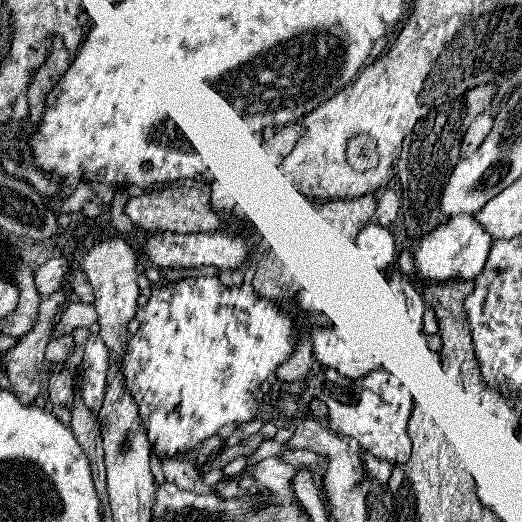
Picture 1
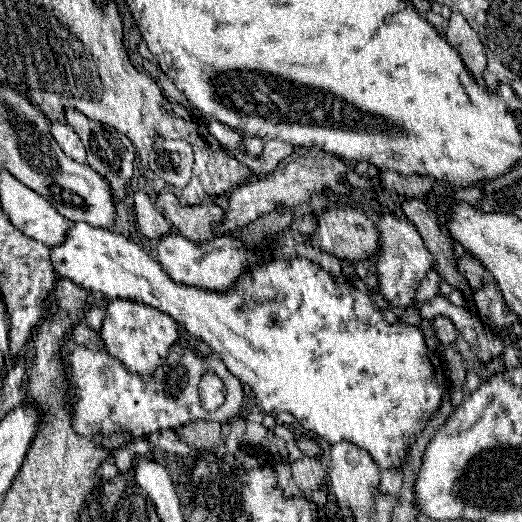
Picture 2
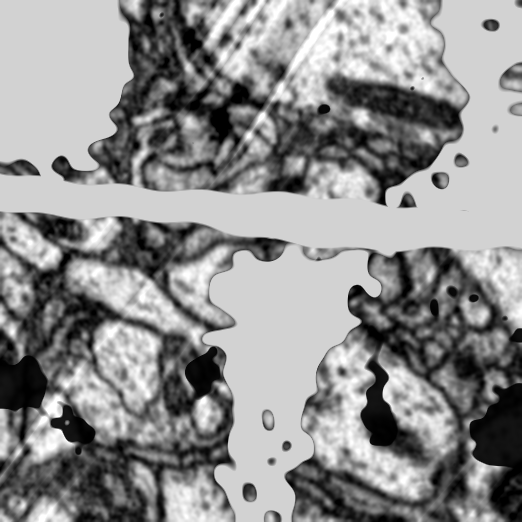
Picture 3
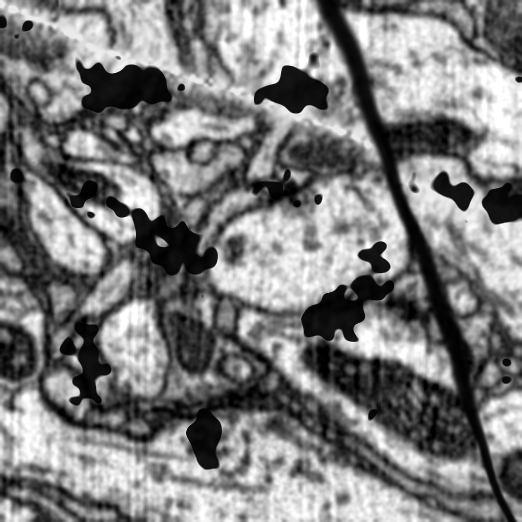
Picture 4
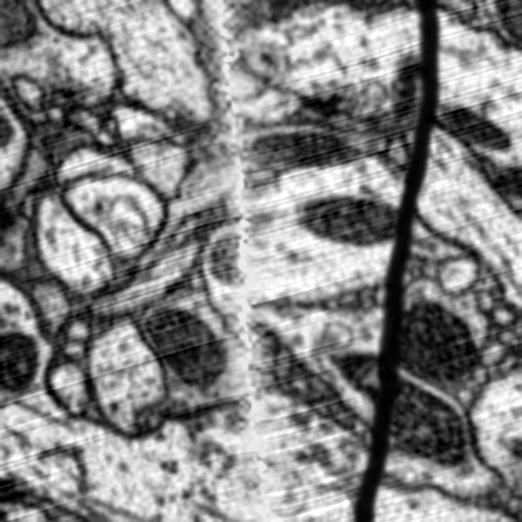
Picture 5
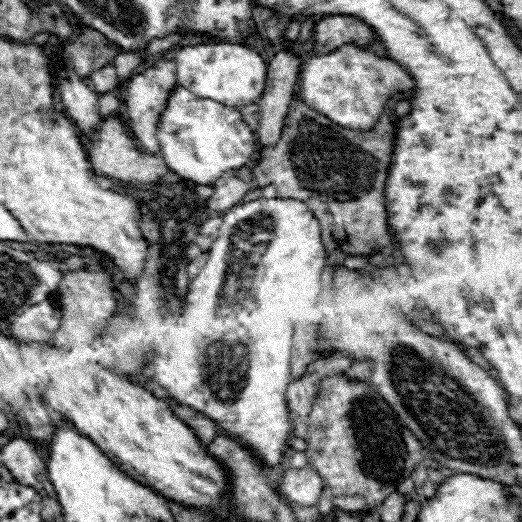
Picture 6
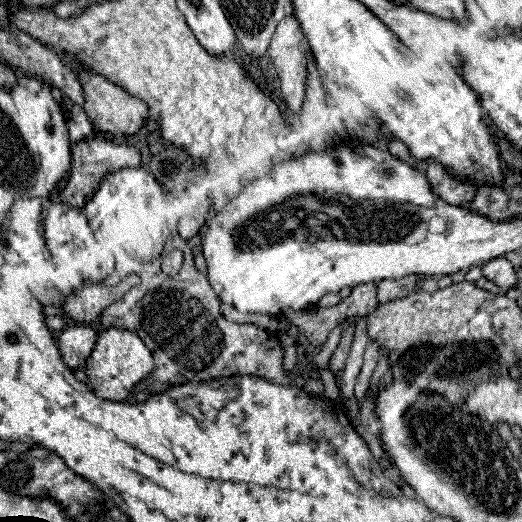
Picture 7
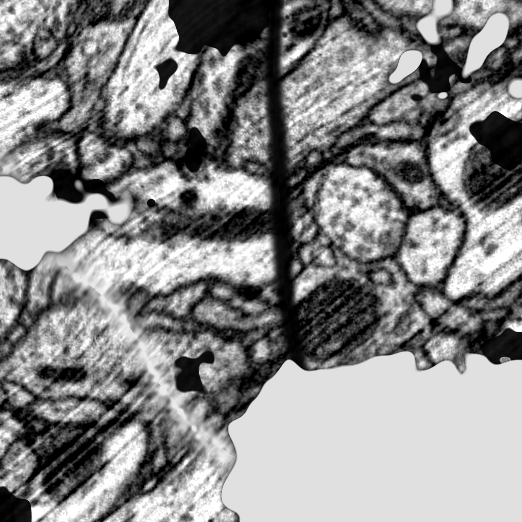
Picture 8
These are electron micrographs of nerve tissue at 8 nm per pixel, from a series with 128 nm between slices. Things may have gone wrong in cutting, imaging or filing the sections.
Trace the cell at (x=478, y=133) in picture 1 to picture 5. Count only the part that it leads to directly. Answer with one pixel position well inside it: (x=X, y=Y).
(x=85, y=162)

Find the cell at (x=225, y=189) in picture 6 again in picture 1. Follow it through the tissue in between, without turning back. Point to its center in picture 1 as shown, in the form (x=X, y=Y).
(x=387, y=210)

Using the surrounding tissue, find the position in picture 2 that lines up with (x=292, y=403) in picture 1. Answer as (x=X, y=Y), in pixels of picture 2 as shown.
(x=217, y=394)

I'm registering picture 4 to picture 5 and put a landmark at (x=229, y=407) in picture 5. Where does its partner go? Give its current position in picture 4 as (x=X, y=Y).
(x=226, y=395)

